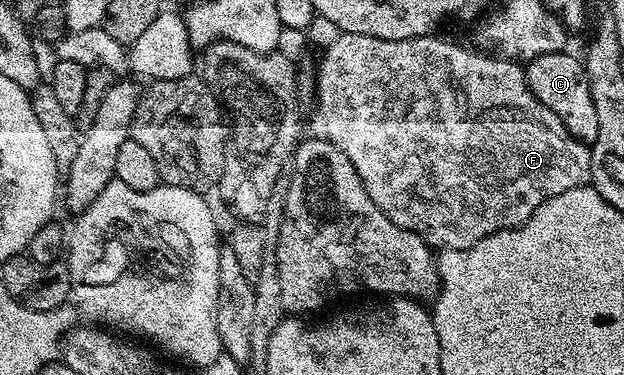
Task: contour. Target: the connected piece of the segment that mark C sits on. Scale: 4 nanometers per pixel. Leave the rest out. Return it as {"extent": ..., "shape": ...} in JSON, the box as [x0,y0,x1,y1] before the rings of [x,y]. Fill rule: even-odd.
{"extent":[526,53,598,144],"shape":[[[568,53],[543,54],[531,59],[526,66],[528,87],[543,106],[550,108],[550,112],[554,112],[558,120],[562,120],[569,134],[573,134],[579,142],[591,144],[598,136],[598,116],[594,112],[590,84],[584,71],[583,61],[577,55],[575,58]]]}

